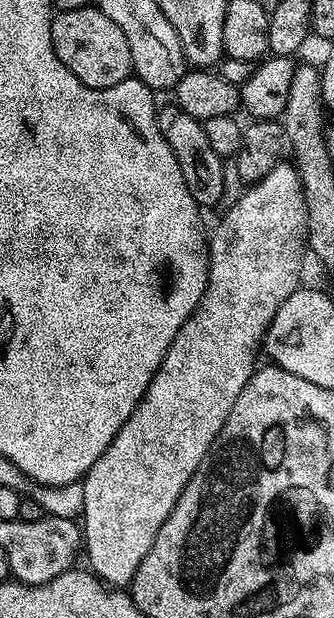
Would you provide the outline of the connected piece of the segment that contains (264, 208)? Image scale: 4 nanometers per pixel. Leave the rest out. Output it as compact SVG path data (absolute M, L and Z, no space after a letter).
M281 164L274 167L266 176L262 176L260 182L251 183L247 189L248 191L237 200L236 206L230 207L225 212L224 219L216 226L216 231L213 234L211 231L208 244L208 283L198 308L189 316L186 324L182 324L182 328L178 328L178 336L174 336L174 340L170 344L170 348L166 352L154 380L150 380L142 400L134 408L134 412L126 420L126 424L122 424L122 428L118 428L118 432L114 436L114 440L110 440L106 452L102 452L102 456L98 456L98 460L94 460L94 464L82 479L84 488L82 550L84 554L85 552L88 553L87 569L109 587L124 588L131 583L138 564L144 559L146 552L150 552L154 536L158 534L158 528L162 526L166 516L172 511L178 496L182 492L182 488L186 486L190 476L198 468L198 464L202 464L202 460L206 456L206 452L214 444L218 432L222 432L222 424L226 424L226 416L230 416L230 408L234 408L234 400L238 400L238 396L242 393L242 388L246 388L253 370L257 369L256 353L258 355L261 353L264 334L270 328L278 308L282 308L282 304L292 300L292 294L295 290L301 289L300 277L304 274L304 254L306 258L306 247L308 245L308 209L304 199L304 179L300 177L295 165Z

